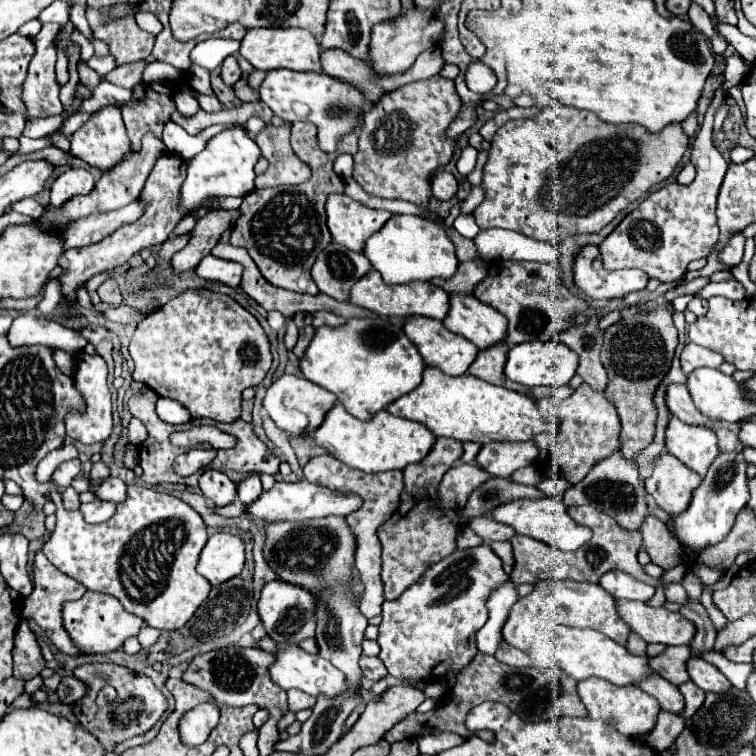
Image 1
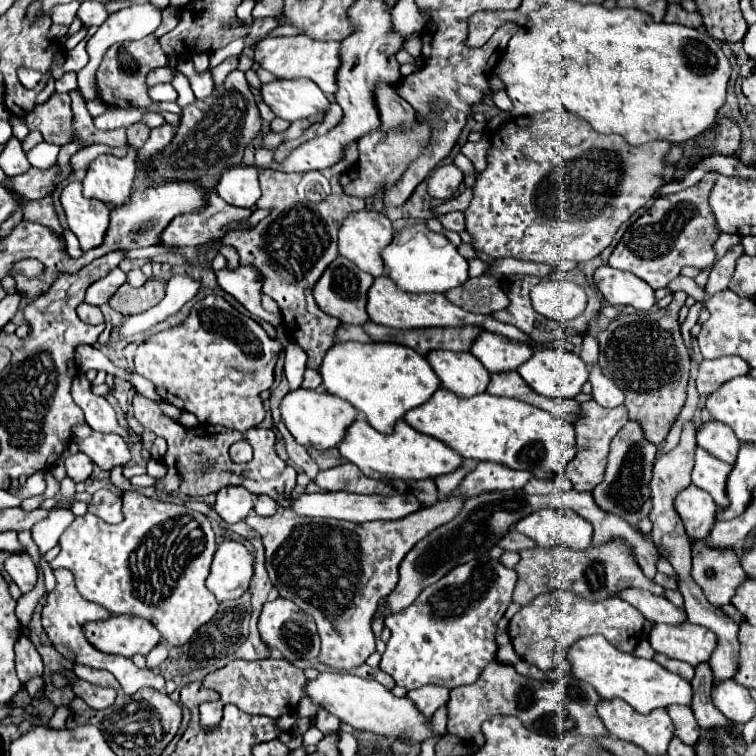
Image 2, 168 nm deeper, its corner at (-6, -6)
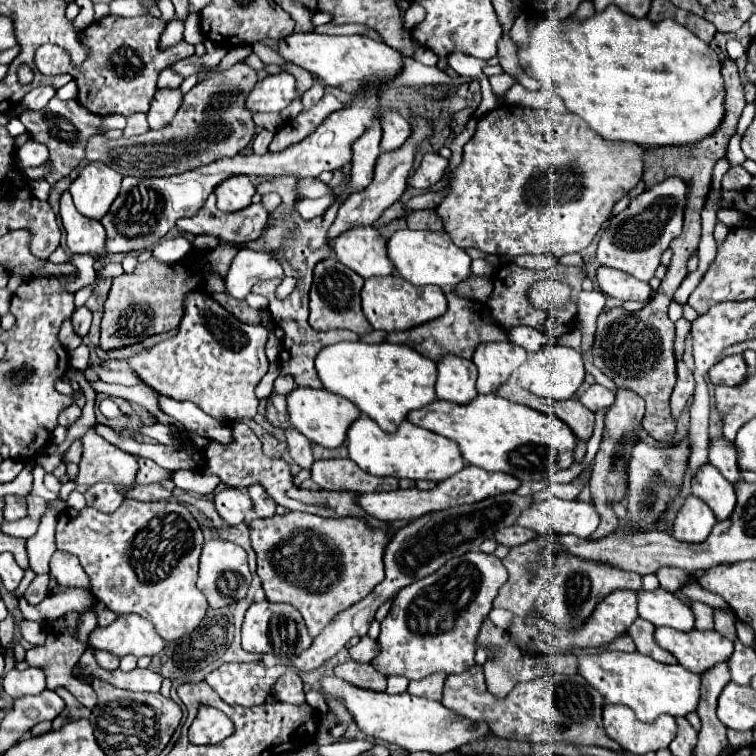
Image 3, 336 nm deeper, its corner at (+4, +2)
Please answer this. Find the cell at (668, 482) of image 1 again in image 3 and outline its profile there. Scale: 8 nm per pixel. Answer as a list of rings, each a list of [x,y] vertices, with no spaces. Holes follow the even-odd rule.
[[[689,494],[675,516],[673,536],[681,542],[703,542],[715,522],[713,510],[701,498]]]

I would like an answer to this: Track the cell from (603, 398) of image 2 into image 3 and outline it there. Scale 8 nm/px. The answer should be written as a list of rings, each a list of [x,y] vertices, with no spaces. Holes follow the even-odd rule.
[[[591,384],[591,386],[585,390],[585,394],[579,396],[579,400],[581,400],[581,404],[587,406],[589,410],[597,412],[599,408],[611,406],[613,400],[615,400],[615,396],[613,396],[613,392],[609,392],[605,386],[601,386],[601,384]]]

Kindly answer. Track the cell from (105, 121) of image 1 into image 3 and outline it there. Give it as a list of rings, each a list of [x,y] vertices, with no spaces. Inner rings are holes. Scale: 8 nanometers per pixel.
[[[89,162],[73,180],[69,192],[83,216],[101,220],[117,198],[121,180],[123,176],[119,172],[113,172],[113,168],[107,164]]]

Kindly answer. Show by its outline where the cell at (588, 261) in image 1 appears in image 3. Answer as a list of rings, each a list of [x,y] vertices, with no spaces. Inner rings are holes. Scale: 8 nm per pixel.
[[[601,266],[597,270],[597,282],[599,288],[621,302],[625,300],[647,300],[651,296],[651,286],[647,282],[641,282],[627,272],[615,270],[615,268],[605,268]]]

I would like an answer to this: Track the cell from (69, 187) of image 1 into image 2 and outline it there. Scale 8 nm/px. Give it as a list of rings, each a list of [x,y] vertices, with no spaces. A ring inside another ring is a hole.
[[[71,182],[63,188],[61,204],[71,232],[81,242],[81,250],[87,252],[101,246],[109,226],[109,208],[99,204],[99,200],[87,200],[81,192],[81,182]]]

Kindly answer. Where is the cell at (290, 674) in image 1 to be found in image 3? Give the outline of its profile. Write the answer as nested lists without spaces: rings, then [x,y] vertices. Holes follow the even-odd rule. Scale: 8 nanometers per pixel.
[[[323,676],[319,684],[323,694],[335,698],[349,712],[349,716],[353,718],[353,722],[359,726],[363,734],[375,740],[397,744],[405,748],[407,752],[419,752],[419,750],[427,750],[435,754],[451,752],[471,740],[485,736],[489,730],[487,724],[477,724],[475,728],[473,720],[467,720],[463,716],[459,720],[459,716],[453,710],[447,710],[443,704],[435,700],[427,700],[427,698],[417,698],[407,692],[403,694],[373,692],[367,688],[357,688],[341,680],[339,676]]]

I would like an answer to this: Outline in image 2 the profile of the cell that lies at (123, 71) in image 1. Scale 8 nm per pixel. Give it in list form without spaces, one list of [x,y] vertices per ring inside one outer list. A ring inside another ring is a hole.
[[[165,66],[165,68],[157,68],[151,76],[147,76],[147,84],[155,86],[159,82],[171,82],[175,78],[175,68],[171,66]]]

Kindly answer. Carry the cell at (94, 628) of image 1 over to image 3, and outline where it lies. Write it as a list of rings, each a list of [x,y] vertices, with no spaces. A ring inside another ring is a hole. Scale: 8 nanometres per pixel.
[[[119,616],[113,624],[105,628],[95,628],[89,634],[89,644],[93,648],[107,650],[115,656],[155,656],[163,650],[165,640],[155,632],[153,624],[141,616]]]

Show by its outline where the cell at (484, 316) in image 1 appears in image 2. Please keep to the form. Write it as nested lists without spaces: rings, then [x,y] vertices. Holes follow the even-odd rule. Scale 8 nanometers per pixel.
[[[483,330],[479,340],[475,340],[471,348],[471,354],[479,358],[479,362],[491,374],[515,372],[523,362],[527,362],[533,356],[533,352],[535,350],[523,342],[515,342],[487,330]]]

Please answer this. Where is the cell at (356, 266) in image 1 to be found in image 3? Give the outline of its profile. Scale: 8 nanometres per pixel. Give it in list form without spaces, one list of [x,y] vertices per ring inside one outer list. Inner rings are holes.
[[[335,256],[325,258],[317,264],[315,276],[313,276],[313,288],[309,292],[309,324],[317,330],[329,330],[329,328],[347,328],[357,334],[371,332],[371,324],[367,322],[365,314],[361,312],[361,298],[359,292],[363,288],[363,278],[353,272],[351,268],[345,268]]]

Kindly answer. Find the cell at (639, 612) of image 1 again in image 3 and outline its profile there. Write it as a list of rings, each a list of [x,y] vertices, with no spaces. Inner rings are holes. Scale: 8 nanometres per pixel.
[[[655,628],[657,644],[671,652],[685,668],[699,674],[733,654],[733,642],[717,630],[677,632],[675,628]]]

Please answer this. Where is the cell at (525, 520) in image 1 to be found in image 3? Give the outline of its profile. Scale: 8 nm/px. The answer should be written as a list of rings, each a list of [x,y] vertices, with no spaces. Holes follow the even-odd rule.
[[[543,500],[539,504],[531,504],[521,516],[517,524],[529,528],[537,534],[575,534],[579,538],[591,536],[599,526],[599,514],[591,502],[581,500]]]

